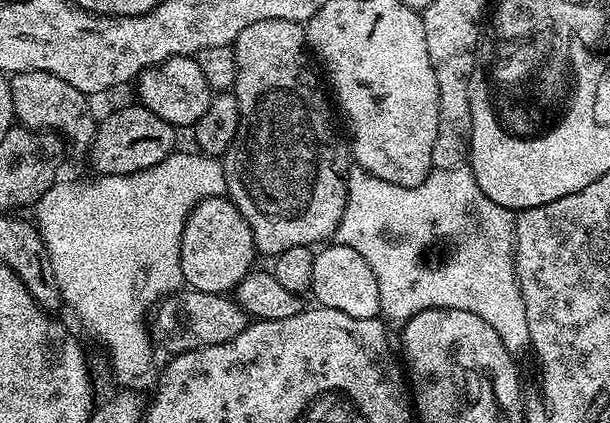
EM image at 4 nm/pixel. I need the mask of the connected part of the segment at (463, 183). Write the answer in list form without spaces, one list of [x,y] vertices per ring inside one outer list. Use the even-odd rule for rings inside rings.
[[[467,166],[441,171],[433,169],[426,181],[417,187],[394,185],[365,171],[349,170],[348,200],[334,239],[354,249],[354,253],[362,253],[366,265],[370,265],[378,281],[380,315],[389,324],[403,325],[418,313],[435,307],[458,309],[482,317],[482,321],[498,333],[508,351],[519,353],[529,346],[526,307],[516,280],[516,215],[502,205],[494,205],[494,201],[482,193],[474,173]],[[439,239],[448,243],[449,259],[442,260],[437,267],[420,263],[424,250],[434,246]]]

